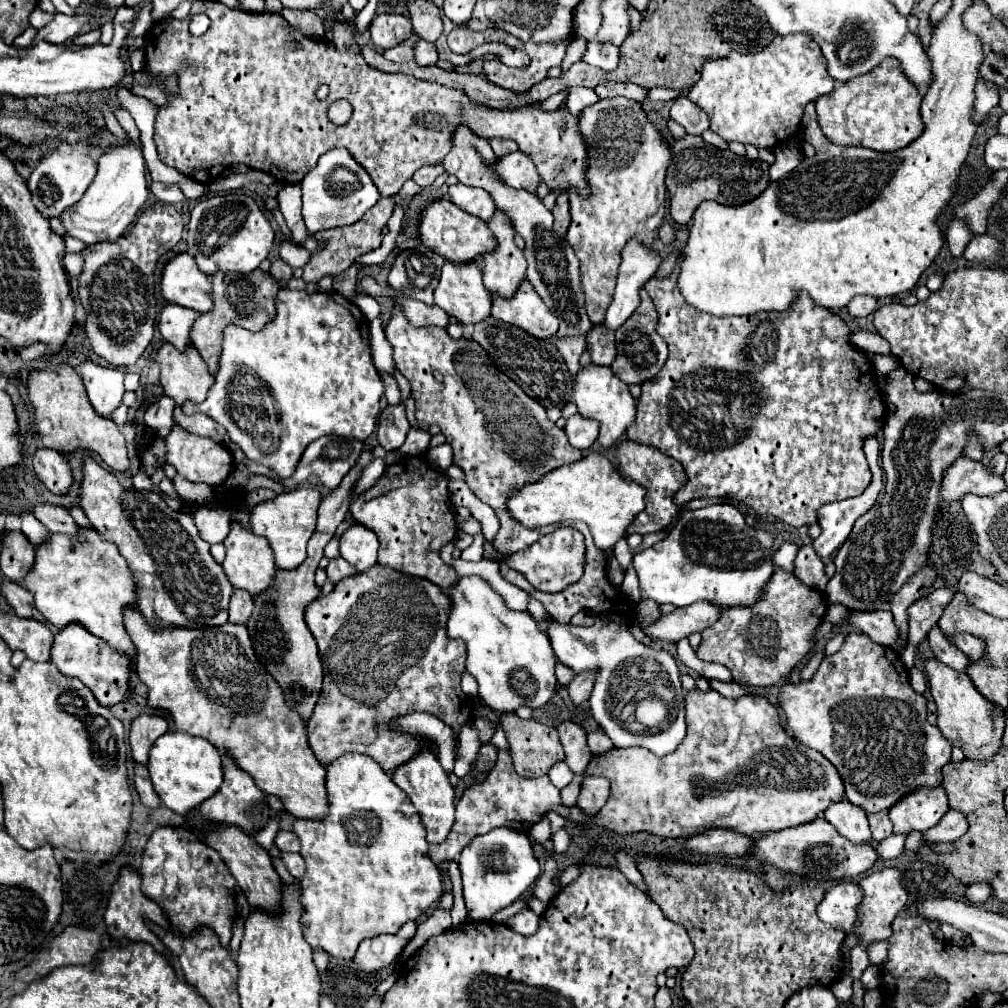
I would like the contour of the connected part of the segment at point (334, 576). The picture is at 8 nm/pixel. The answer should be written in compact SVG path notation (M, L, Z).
M336 558L336 560L330 560L330 564L326 568L326 574L328 574L328 580L332 580L334 584L338 584L346 576L356 574L356 570L344 558Z

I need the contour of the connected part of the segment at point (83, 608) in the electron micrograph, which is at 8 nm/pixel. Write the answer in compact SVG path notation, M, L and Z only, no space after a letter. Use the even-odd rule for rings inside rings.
M78 528L76 536L50 534L40 546L36 546L36 556L32 568L24 576L24 586L34 594L34 608L56 628L64 628L68 622L80 622L92 634L104 638L112 648L128 652L134 656L134 644L122 624L122 606L136 604L132 590L132 576L128 574L128 564L120 556L114 542L108 542L94 528Z

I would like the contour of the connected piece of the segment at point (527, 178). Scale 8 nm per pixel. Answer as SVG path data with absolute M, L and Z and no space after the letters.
M516 150L508 156L498 158L490 170L508 186L512 188L522 188L528 192L534 192L540 184L540 176L536 172L536 166L532 158L528 158L524 152Z

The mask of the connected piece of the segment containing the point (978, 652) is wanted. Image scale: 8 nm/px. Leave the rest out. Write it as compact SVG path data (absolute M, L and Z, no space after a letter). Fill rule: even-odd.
M956 634L956 638L952 638L952 644L972 660L978 660L984 654L984 642L970 634Z

